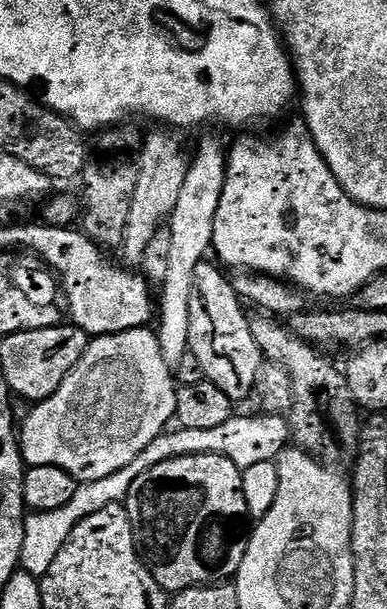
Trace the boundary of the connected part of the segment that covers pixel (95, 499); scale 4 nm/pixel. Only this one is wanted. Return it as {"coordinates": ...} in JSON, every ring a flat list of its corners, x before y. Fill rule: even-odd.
{"coordinates":[[127,469,118,472,117,475,108,477,104,481,88,483,79,486,76,497,64,507,56,511,36,511,26,516,26,528,24,529,24,545,22,546,21,570,25,574,35,577,45,577,50,574,52,565,64,549,64,545,70,539,71,533,80,521,84,521,92,513,96,513,105,507,113,507,123,502,122,498,130,491,130,482,134,479,135,472]]}

